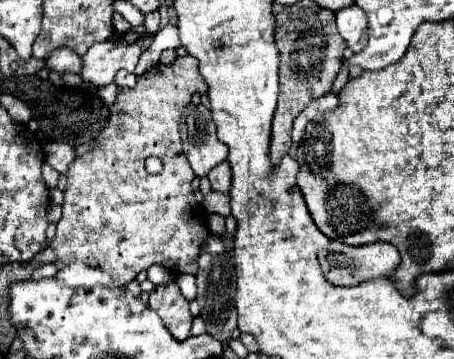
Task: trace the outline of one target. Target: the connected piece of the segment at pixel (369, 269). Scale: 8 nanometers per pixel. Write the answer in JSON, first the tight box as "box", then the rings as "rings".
{"box":[319,241,401,287],"rings":[[[333,241],[333,245],[329,245],[329,249],[323,249],[319,253],[319,265],[321,265],[325,277],[333,285],[341,285],[341,287],[357,287],[357,285],[363,285],[365,281],[371,281],[377,277],[389,277],[395,273],[399,263],[401,263],[399,249],[391,243],[371,243],[371,245],[363,245],[363,247],[351,247],[351,245]]]}

